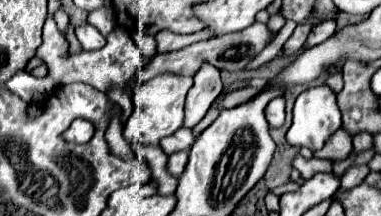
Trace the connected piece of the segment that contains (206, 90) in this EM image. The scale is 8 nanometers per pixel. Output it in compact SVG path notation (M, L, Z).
M203 63L203 67L195 75L195 85L187 93L187 107L185 107L185 123L183 127L195 127L205 113L209 111L211 103L219 97L223 89L219 69L215 69L209 63Z

